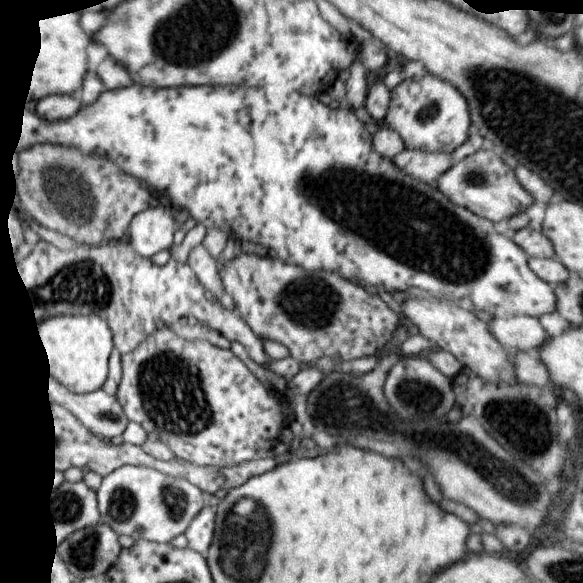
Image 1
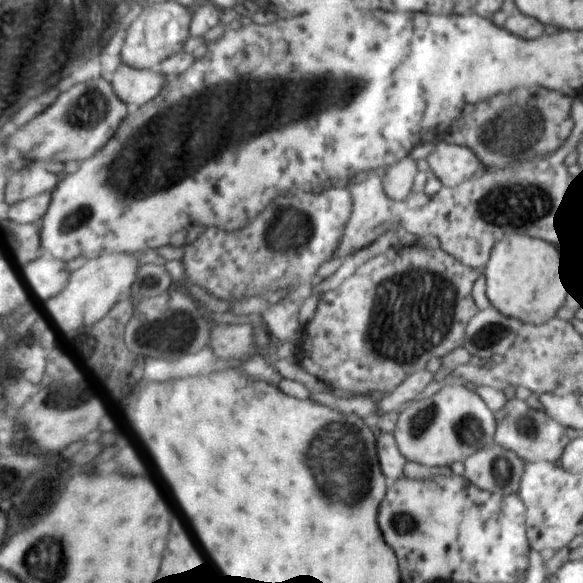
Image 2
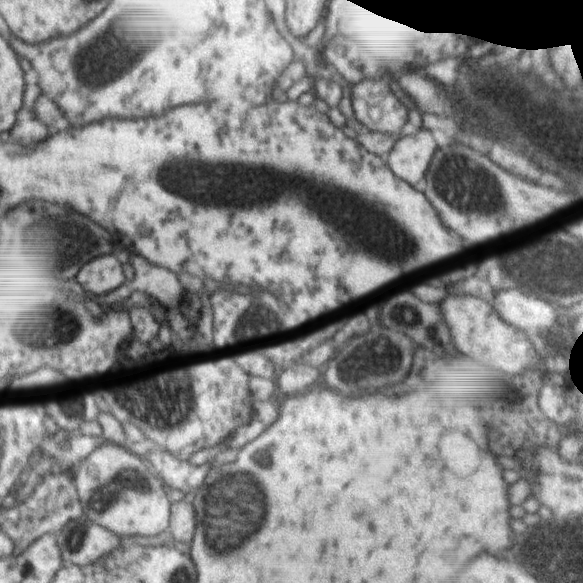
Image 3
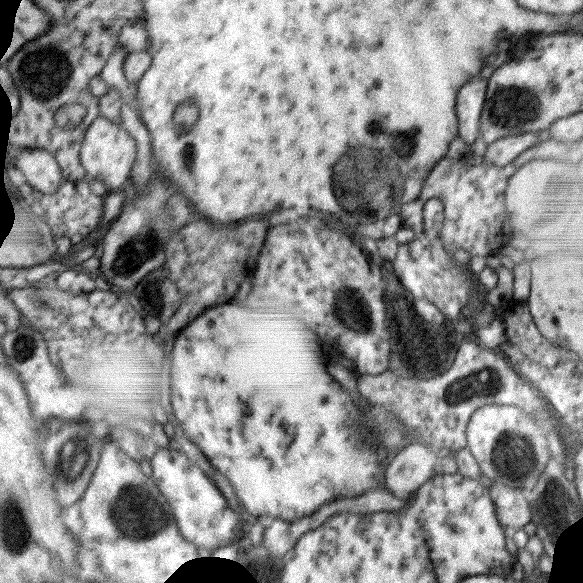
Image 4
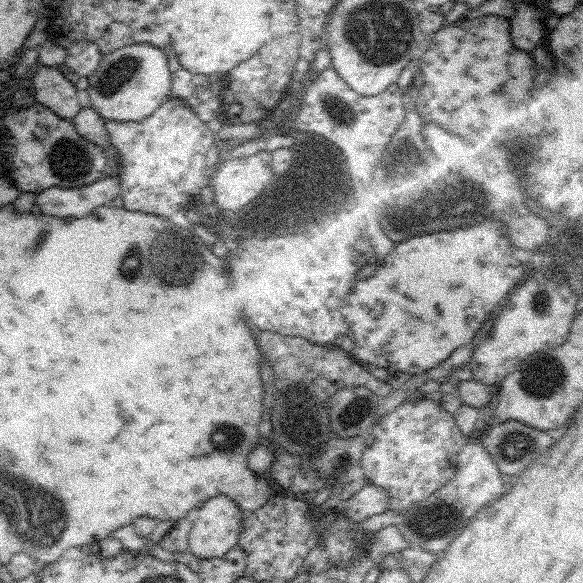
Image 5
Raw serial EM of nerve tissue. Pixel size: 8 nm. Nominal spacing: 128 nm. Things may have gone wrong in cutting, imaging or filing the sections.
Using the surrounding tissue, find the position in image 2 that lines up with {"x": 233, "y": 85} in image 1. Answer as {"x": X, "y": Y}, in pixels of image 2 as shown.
{"x": 368, "y": 10}

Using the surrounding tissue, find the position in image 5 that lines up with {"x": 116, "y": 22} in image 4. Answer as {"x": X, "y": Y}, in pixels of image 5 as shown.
{"x": 108, "y": 553}

